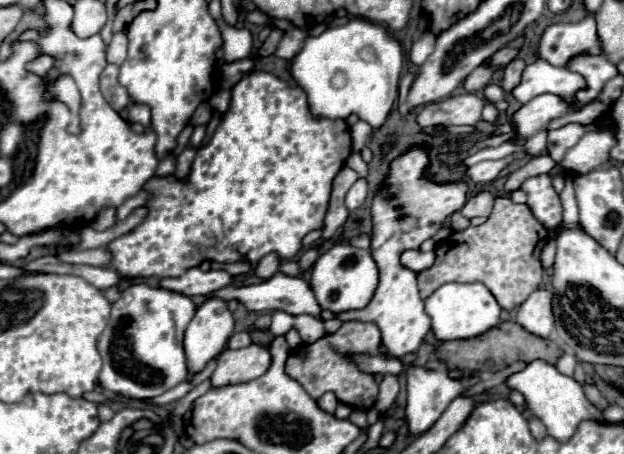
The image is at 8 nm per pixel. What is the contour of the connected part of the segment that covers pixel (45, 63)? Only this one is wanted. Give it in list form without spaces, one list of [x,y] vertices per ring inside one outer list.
[[[39,56],[37,60],[29,62],[27,68],[29,68],[31,72],[35,70],[39,76],[45,76],[45,72],[51,68],[51,64],[53,64],[53,58],[51,58],[51,56]]]

